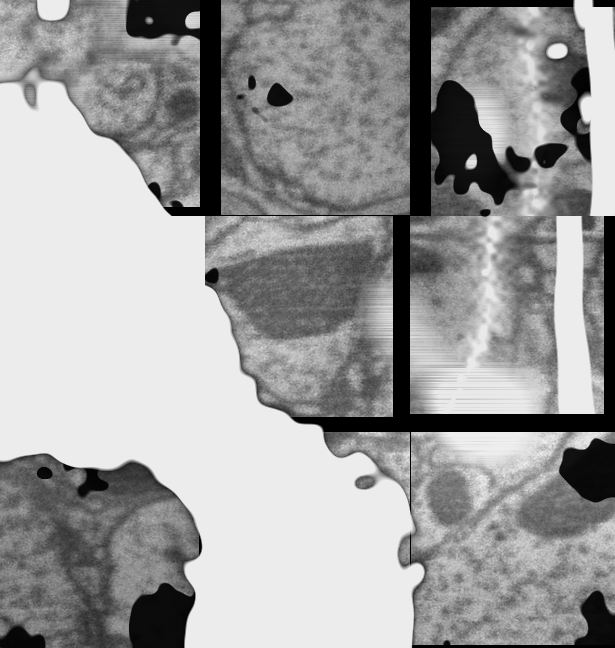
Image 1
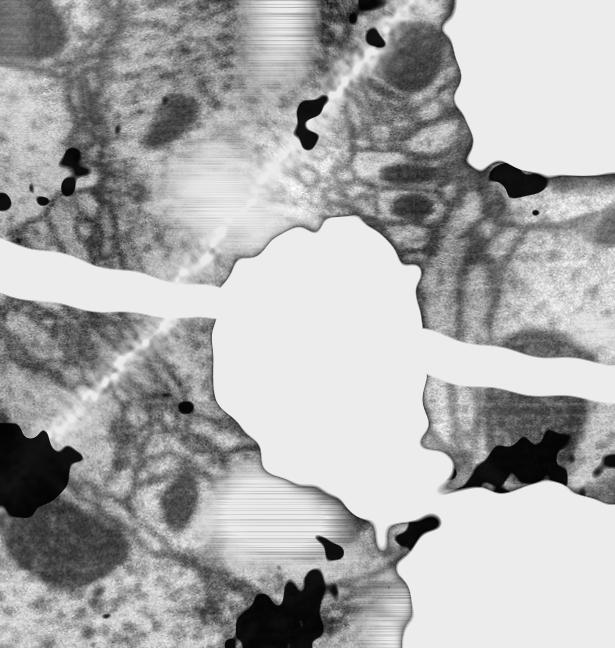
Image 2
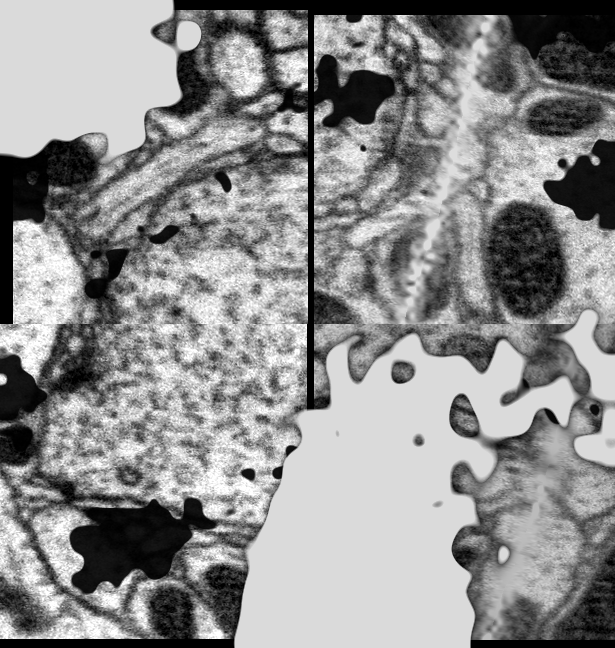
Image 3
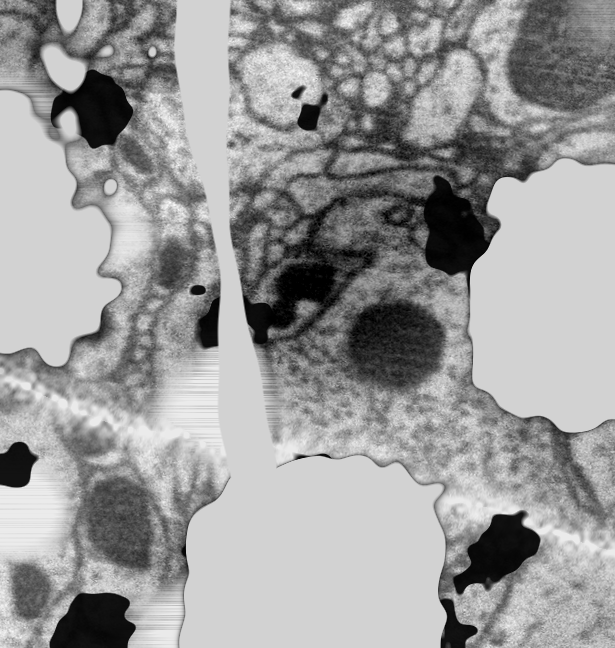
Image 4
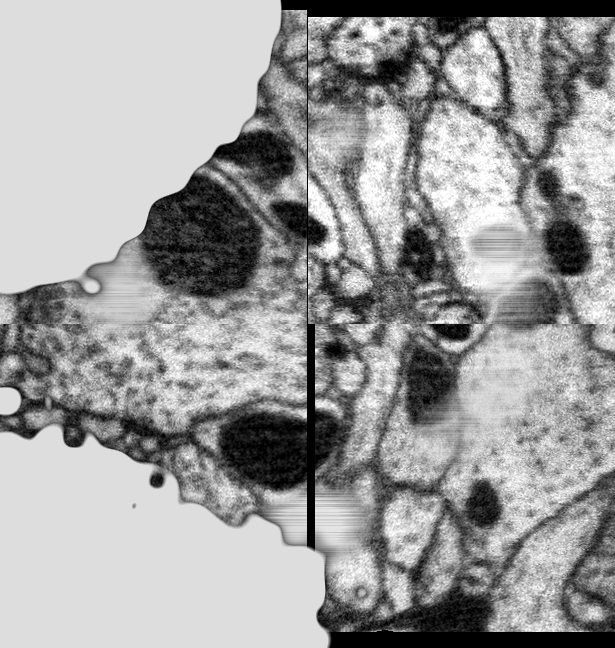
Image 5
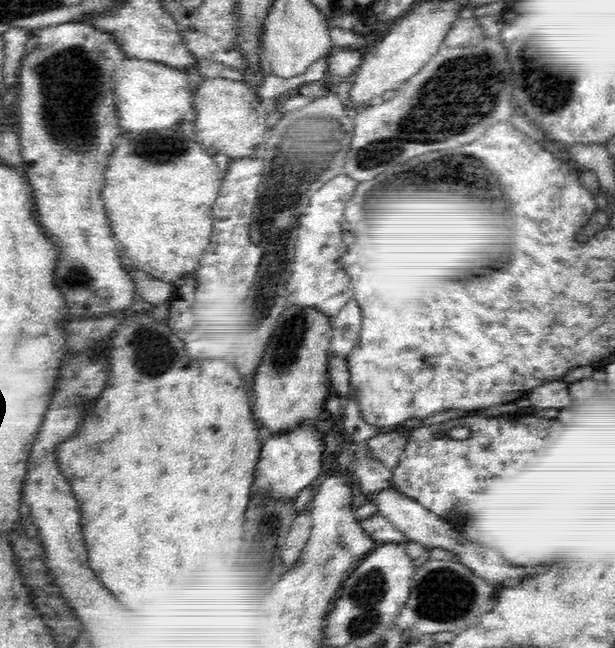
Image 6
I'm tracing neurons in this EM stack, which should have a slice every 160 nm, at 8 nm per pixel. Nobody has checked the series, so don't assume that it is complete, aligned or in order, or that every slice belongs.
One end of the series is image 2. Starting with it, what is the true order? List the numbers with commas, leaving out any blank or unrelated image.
2, 1, 3, 4, 5, 6

